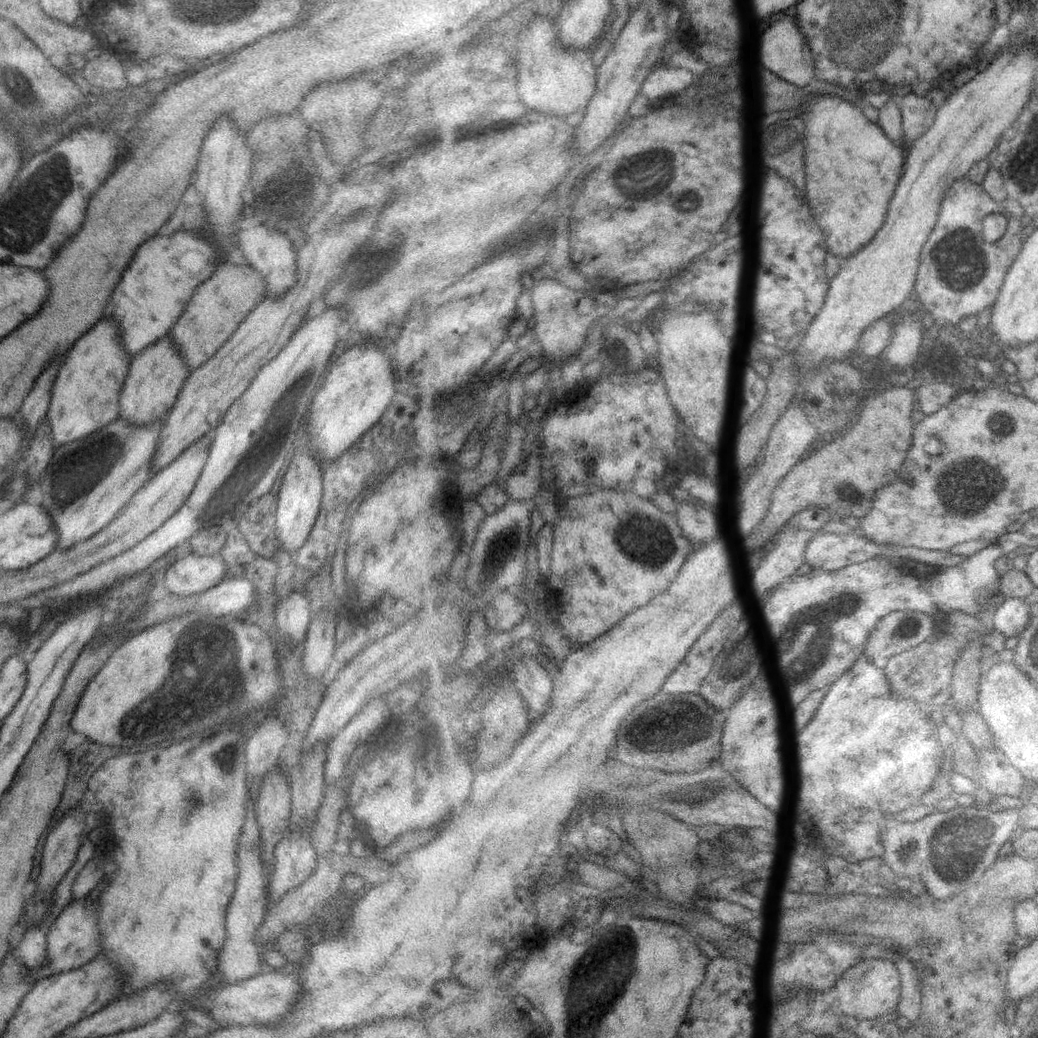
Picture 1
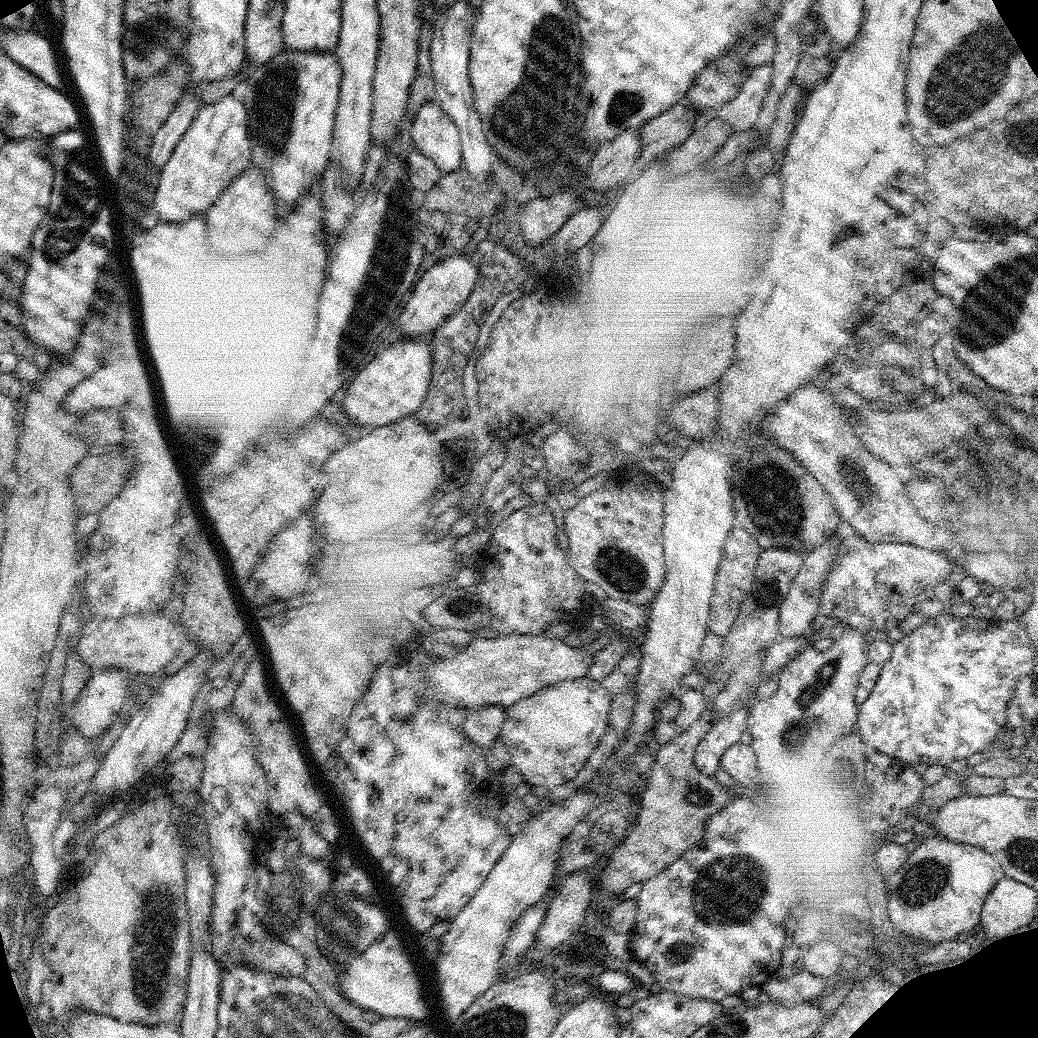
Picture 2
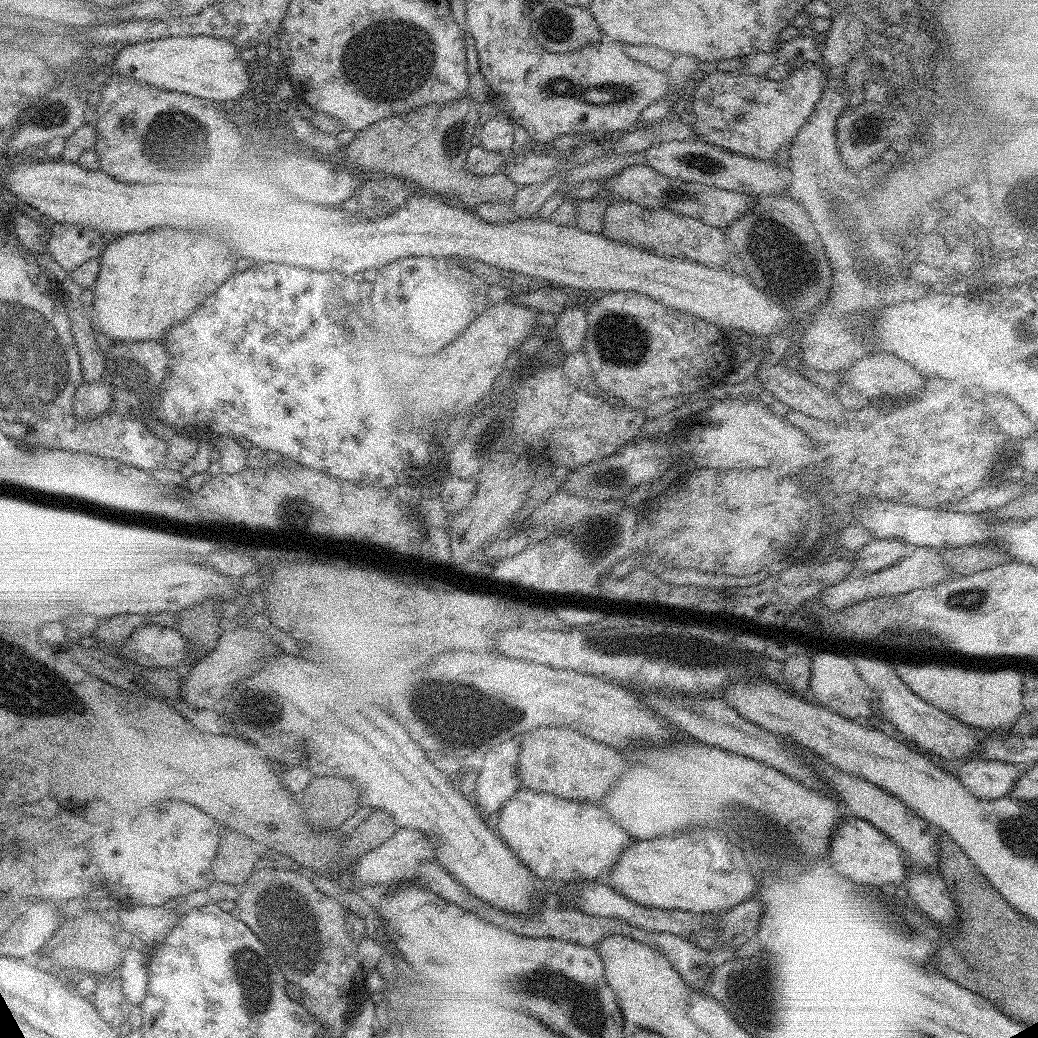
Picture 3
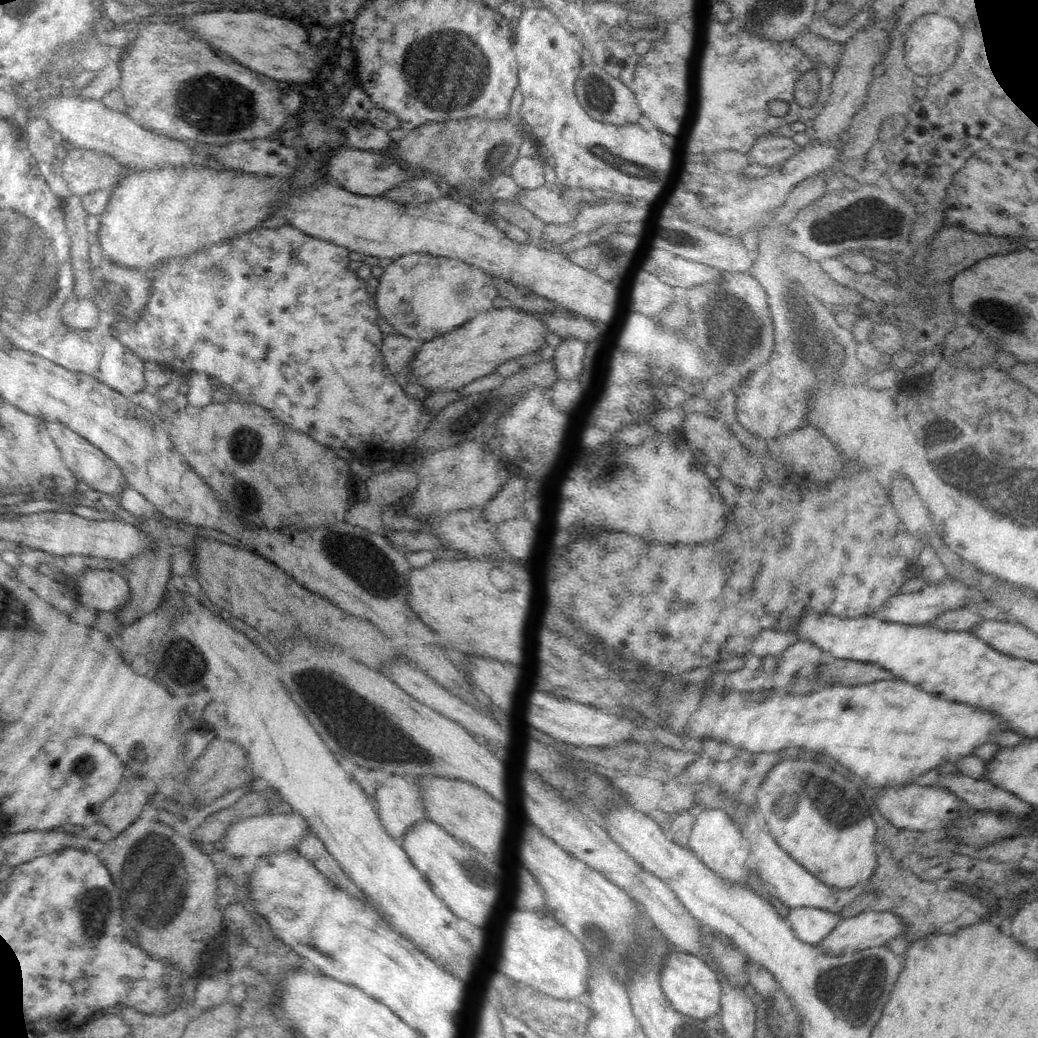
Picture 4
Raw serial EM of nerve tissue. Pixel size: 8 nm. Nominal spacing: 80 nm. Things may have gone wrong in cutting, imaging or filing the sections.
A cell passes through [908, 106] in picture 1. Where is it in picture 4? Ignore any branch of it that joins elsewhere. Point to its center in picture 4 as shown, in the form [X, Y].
[86, 170]

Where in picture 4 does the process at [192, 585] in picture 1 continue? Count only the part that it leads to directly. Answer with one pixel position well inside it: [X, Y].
[713, 837]

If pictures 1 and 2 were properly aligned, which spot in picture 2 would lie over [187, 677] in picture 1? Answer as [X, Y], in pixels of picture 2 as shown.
[533, 99]

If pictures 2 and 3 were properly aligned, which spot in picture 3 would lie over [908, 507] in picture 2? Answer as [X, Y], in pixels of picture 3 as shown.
[838, 150]

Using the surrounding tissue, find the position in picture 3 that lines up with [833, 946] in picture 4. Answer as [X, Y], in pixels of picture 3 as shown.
[1011, 800]

